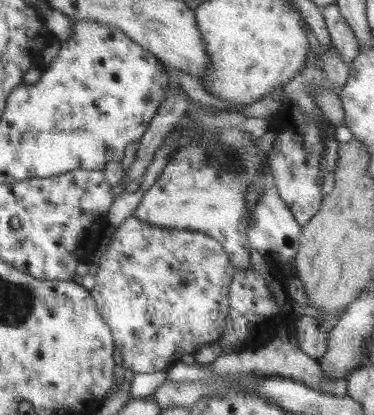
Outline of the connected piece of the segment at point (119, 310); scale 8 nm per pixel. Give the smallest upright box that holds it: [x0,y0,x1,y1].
[89,215,235,374]

